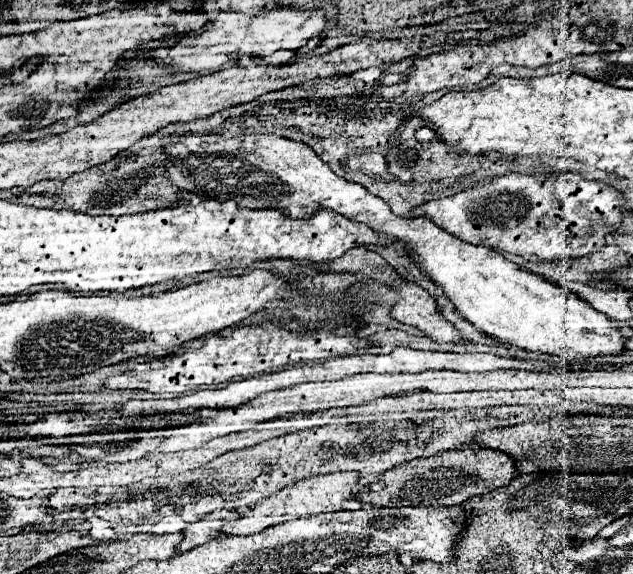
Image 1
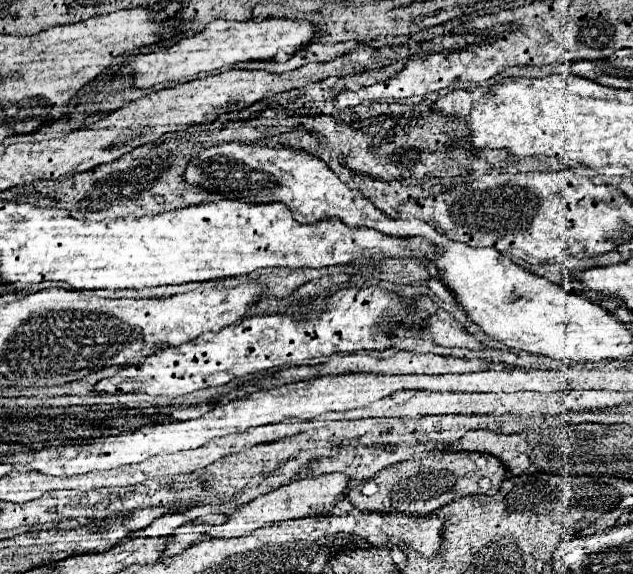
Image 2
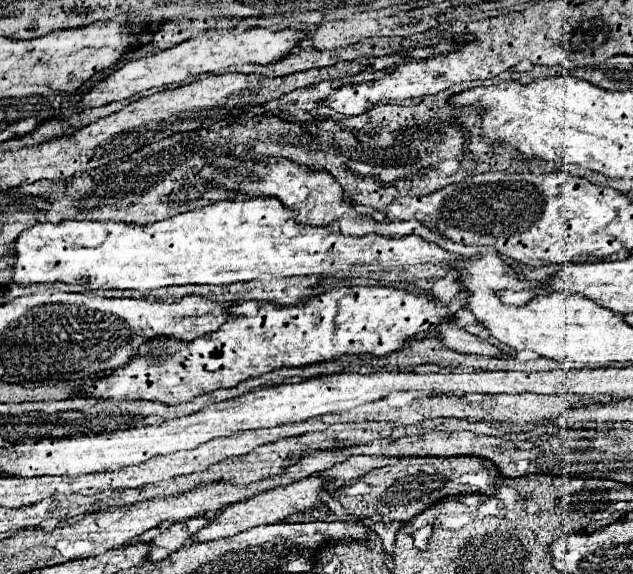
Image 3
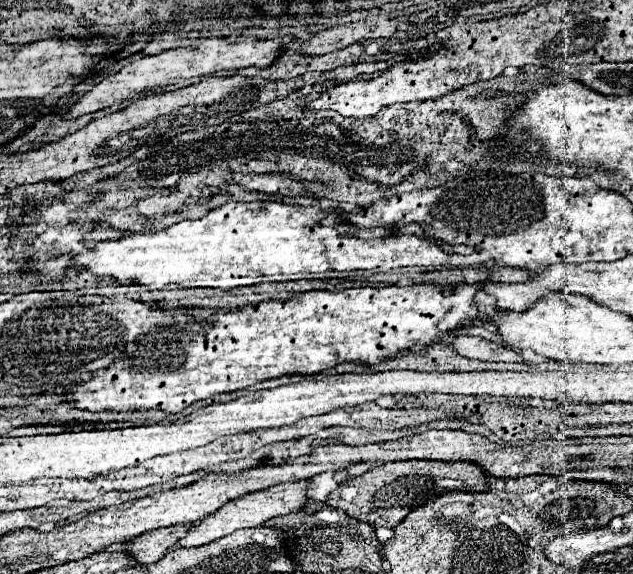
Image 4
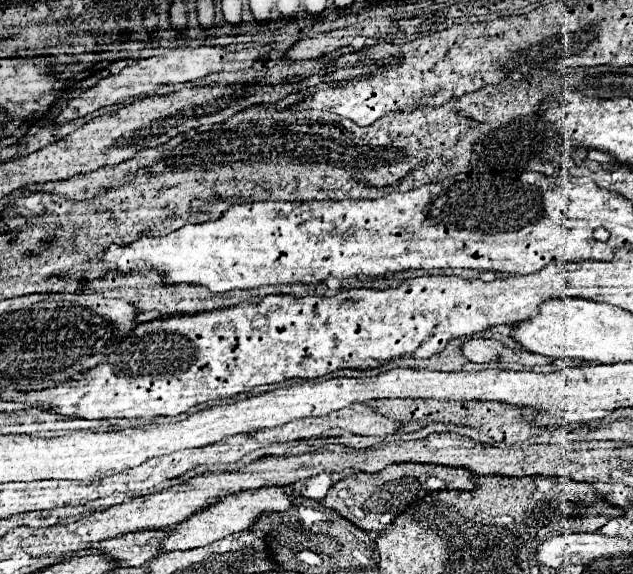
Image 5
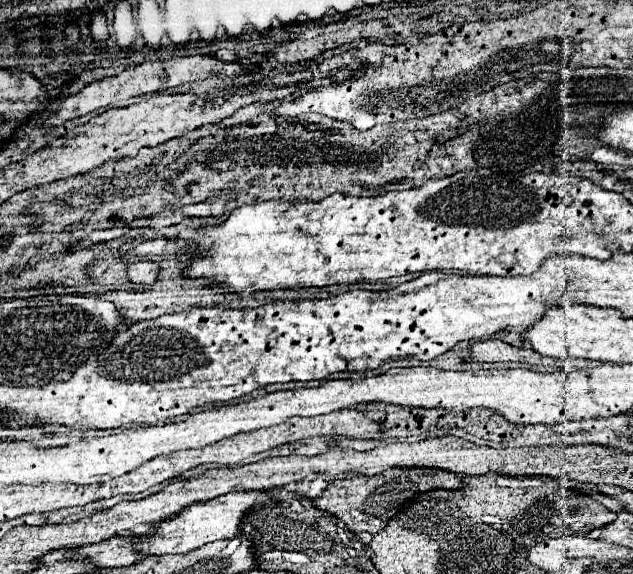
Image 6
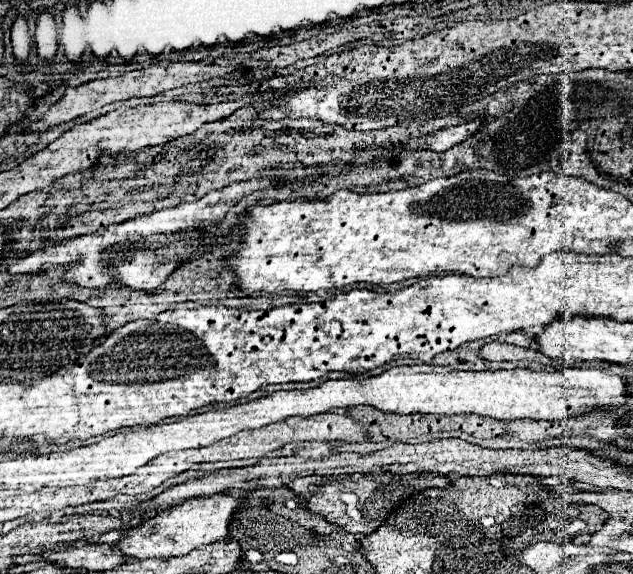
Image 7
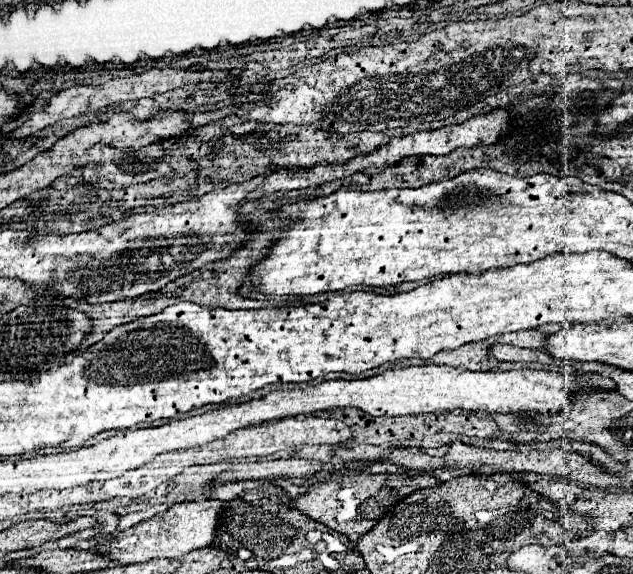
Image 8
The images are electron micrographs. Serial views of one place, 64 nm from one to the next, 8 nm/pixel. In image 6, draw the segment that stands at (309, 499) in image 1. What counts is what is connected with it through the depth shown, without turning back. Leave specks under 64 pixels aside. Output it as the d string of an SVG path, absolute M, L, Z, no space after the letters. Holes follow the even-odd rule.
M230 492L214 500L206 500L204 504L190 504L190 508L184 508L182 512L178 512L174 520L162 520L154 524L154 530L150 534L144 534L142 540L134 542L134 550L144 556L186 554L208 542L234 538L238 534L238 524L242 522L242 516L246 514L246 510L250 510L256 504L270 504L270 502L272 500L264 492Z

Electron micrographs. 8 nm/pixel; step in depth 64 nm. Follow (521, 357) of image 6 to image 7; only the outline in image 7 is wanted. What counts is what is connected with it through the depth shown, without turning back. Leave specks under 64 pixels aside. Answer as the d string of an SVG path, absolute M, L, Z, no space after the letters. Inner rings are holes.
M490 342L480 350L480 356L484 360L528 360L528 362L542 362L542 364L554 364L554 360L542 356L536 348L518 348L504 342Z

